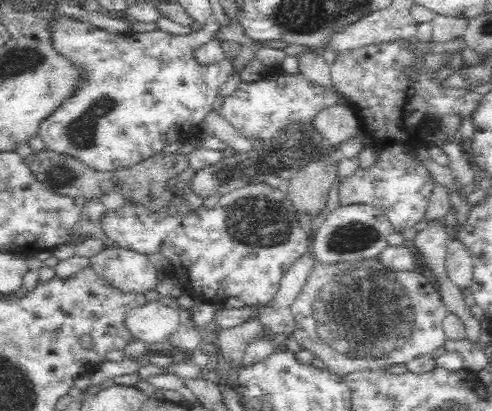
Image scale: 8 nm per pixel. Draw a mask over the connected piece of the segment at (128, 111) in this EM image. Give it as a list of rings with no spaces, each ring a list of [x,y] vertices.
[[[60,16],[51,28],[54,49],[75,63],[84,65],[86,77],[84,86],[76,96],[62,102],[60,108],[39,125],[38,135],[46,149],[71,156],[98,173],[130,169],[149,156],[162,153],[168,144],[181,143],[188,136],[196,136],[200,132],[201,122],[213,110],[212,103],[219,95],[222,84],[232,74],[230,60],[203,65],[194,57],[198,47],[216,38],[216,32],[220,31],[220,22],[214,16],[198,32],[183,36],[159,29],[151,32],[131,31],[115,36],[67,16]]]

